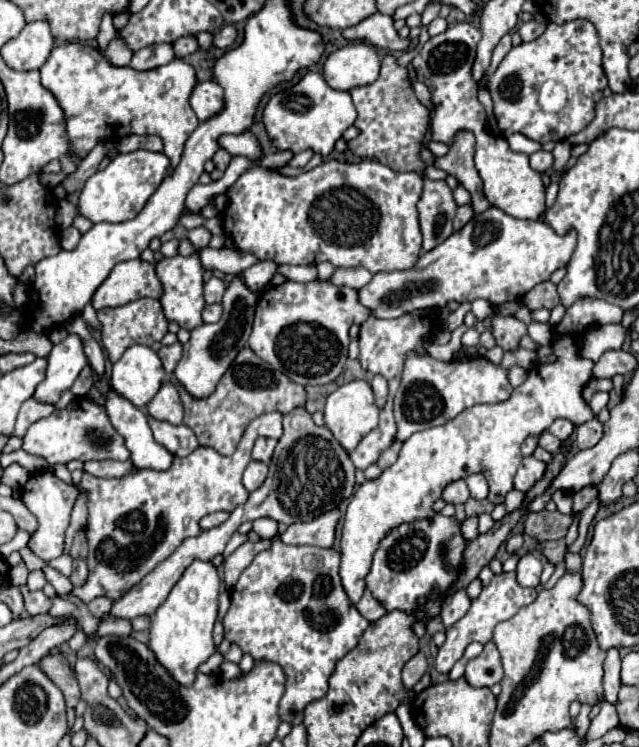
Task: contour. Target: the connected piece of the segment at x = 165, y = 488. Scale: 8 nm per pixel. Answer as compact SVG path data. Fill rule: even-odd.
M263 413L257 419L253 419L233 455L221 455L211 447L197 447L191 455L183 459L175 459L173 467L169 471L137 471L123 477L113 479L97 479L93 475L83 475L79 487L87 491L89 499L89 519L87 519L87 583L81 587L73 587L73 595L79 597L83 603L91 601L93 597L109 597L119 599L125 591L133 589L145 575L149 575L159 563L163 563L187 537L199 535L199 519L213 513L213 511L233 511L237 505L245 503L249 497L249 491L245 491L241 483L241 475L251 461L251 449L257 437L269 435L279 437L281 435L281 413Z

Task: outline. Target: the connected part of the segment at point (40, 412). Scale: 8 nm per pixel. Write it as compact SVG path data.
M27 399L21 405L21 411L19 411L19 417L17 417L17 425L15 425L13 435L23 437L31 423L35 423L35 421L39 421L43 417L49 417L53 411L55 411L55 407L49 407L45 403L37 403L35 399Z

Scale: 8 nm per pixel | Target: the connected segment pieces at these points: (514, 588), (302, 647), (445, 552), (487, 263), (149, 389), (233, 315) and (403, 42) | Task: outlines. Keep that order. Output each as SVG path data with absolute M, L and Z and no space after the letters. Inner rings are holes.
M501 573L501 575L495 575L491 585L489 587L483 587L481 595L471 603L471 609L467 611L467 615L455 623L455 627L451 627L447 631L447 641L443 643L443 647L439 649L437 653L437 659L435 659L435 667L439 673L449 673L451 667L455 665L457 659L461 659L465 647L473 641L479 641L479 643L489 643L493 639L493 629L497 623L513 617L521 607L533 603L537 597L537 591L535 589L525 589L517 583L515 579L515 573Z
M275 535L271 547L255 555L231 591L231 607L223 617L225 639L237 643L241 651L253 655L255 661L273 661L283 667L287 683L285 695L279 703L279 715L287 723L295 719L295 713L303 711L311 701L321 699L327 693L327 679L333 673L333 667L341 657L355 649L359 637L369 627L367 619L351 607L349 597L341 587L339 561L341 555L335 549L297 549L297 545L287 545Z
M435 513L429 519L415 519L409 523L401 523L399 527L391 529L379 543L375 555L373 555L373 565L371 571L365 577L365 587L371 591L371 595L387 609L387 611L405 611L413 613L421 605L425 605L433 595L445 593L457 577L463 573L463 551L467 547L467 541L461 533L461 523L455 517L445 517L441 513Z
M489 207L487 211L475 215L461 231L455 231L449 239L439 243L427 253L421 253L413 269L407 271L391 271L391 273L375 273L373 279L359 289L359 303L371 311L375 319L397 319L415 309L439 309L449 301L475 301L487 299L493 307L505 301L521 301L527 291L531 291L537 283L543 283L551 277L551 273L569 263L569 257L575 249L577 235L575 231L567 235L557 235L545 221L527 221L515 219L503 213L497 207Z
M131 345L111 369L111 387L115 393L131 401L135 407L145 407L165 379L163 365L157 353L145 345Z
M237 277L223 295L223 317L213 325L201 325L191 331L191 339L183 345L183 355L173 371L179 385L193 397L193 399L205 399L209 397L237 353L247 347L247 339L251 335L251 323L253 313L257 305L257 295L245 287L241 277Z
M373 13L367 19L363 19L361 23L347 27L343 31L345 39L351 41L367 41L375 47L381 49L389 49L389 51L407 51L409 47L409 39L399 39L395 27L393 27L393 19L389 15L381 15L381 13Z

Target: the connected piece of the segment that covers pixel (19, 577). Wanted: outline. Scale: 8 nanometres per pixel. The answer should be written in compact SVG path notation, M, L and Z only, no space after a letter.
M23 561L19 563L19 565L15 565L13 569L11 569L11 573L9 573L9 579L11 579L11 583L13 585L23 585L25 583L25 579L27 579L27 567L23 565Z

